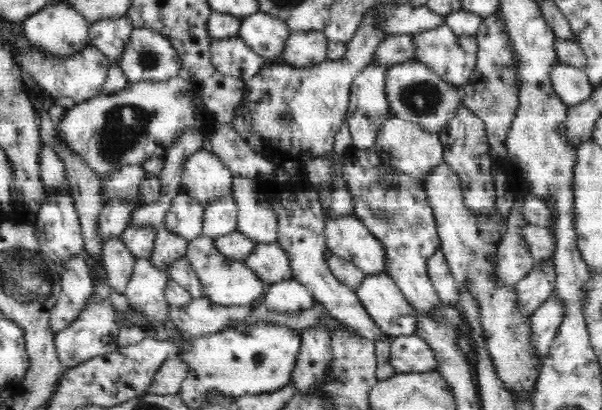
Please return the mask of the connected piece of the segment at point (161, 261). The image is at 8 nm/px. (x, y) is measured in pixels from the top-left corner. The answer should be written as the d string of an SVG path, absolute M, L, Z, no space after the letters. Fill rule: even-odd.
M164 226L157 228L154 249L151 253L150 262L167 271L169 265L177 259L184 258L189 241Z

